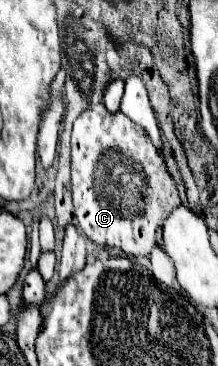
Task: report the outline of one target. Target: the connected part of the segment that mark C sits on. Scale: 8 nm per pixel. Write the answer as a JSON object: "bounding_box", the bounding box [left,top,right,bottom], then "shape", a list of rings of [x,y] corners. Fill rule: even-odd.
{"bounding_box":[71,105,181,257],"shape":[[[91,105],[83,111],[75,125],[71,137],[71,183],[73,183],[73,205],[79,227],[97,245],[111,245],[123,249],[129,255],[149,257],[153,251],[155,235],[163,229],[171,211],[181,205],[177,183],[171,177],[165,155],[157,151],[151,137],[141,125],[135,125],[121,111],[109,113],[103,105]]]}

